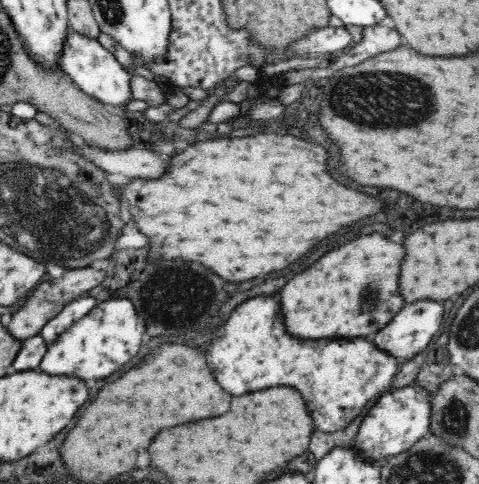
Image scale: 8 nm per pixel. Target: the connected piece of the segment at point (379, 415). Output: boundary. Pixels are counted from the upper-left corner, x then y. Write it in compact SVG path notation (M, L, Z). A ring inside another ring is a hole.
M418 385L404 386L392 393L386 393L378 399L378 403L371 407L359 427L355 448L366 459L385 461L388 456L398 455L412 447L418 439L431 435L430 393L426 388Z

